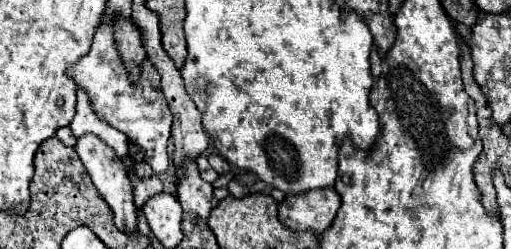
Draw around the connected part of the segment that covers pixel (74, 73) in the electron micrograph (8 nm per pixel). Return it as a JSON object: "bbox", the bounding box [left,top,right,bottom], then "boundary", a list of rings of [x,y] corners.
{"bbox":[67,23,173,175],"boundary":[[[101,23],[95,31],[95,39],[89,53],[83,55],[79,63],[67,71],[67,77],[71,77],[75,85],[89,95],[91,107],[97,117],[101,117],[111,127],[123,131],[129,141],[143,151],[145,161],[153,167],[157,175],[167,171],[167,141],[171,137],[173,113],[167,105],[167,99],[163,97],[163,89],[159,85],[161,77],[149,59],[143,61],[143,73],[139,75],[139,81],[133,83],[127,77],[127,69],[123,69],[123,59],[119,57],[119,51],[115,49],[111,25]]]}

